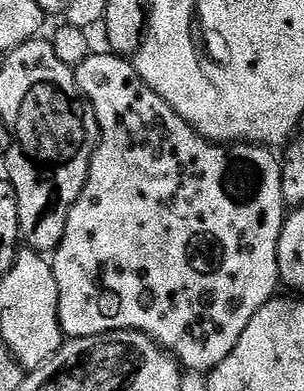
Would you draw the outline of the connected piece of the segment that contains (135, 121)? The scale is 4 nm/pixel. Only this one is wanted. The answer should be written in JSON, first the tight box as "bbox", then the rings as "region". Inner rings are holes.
{"bbox":[52,52,288,375],"region":[[[91,52],[84,63],[74,69],[74,78],[78,90],[90,101],[98,120],[98,146],[90,160],[88,179],[82,188],[80,199],[68,215],[68,227],[64,227],[64,239],[60,239],[57,249],[52,253],[52,264],[58,288],[58,318],[63,334],[67,338],[91,337],[101,333],[111,333],[117,329],[135,329],[146,333],[157,341],[183,370],[194,375],[206,375],[228,355],[232,347],[240,343],[244,327],[267,305],[280,289],[278,280],[278,244],[282,234],[282,225],[288,216],[288,206],[282,194],[282,161],[273,148],[249,143],[211,143],[198,136],[197,131],[187,121],[180,119],[169,103],[144,83],[134,70],[133,64],[125,56],[113,52]]]}

